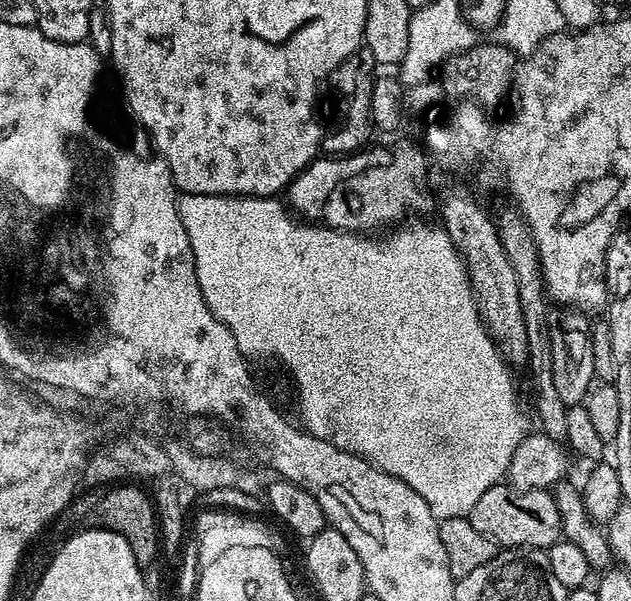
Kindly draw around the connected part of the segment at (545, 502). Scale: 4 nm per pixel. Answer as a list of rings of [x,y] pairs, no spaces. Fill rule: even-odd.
[[[509,483],[493,485],[480,495],[469,513],[472,527],[497,541],[502,547],[547,550],[562,537],[560,511],[556,511],[553,492],[545,489],[516,491]]]

